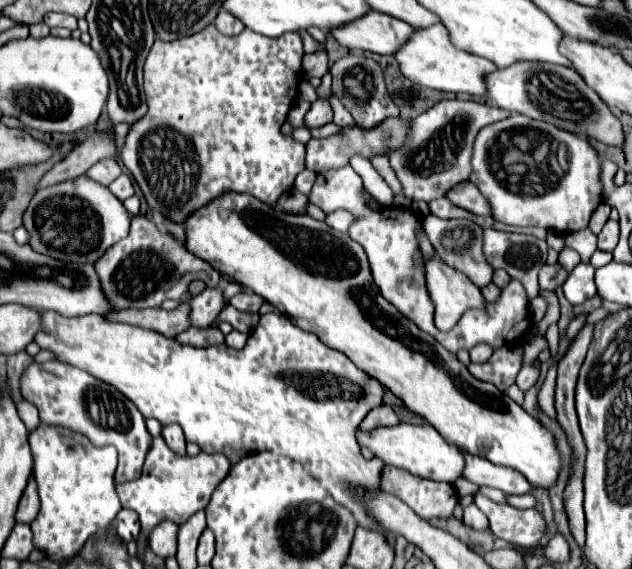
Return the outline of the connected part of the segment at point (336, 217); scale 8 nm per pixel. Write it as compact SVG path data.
M338 209L338 211L332 211L332 213L326 215L326 223L328 223L332 229L336 229L336 231L346 233L348 227L350 227L350 223L352 223L352 215L350 215L348 211Z

